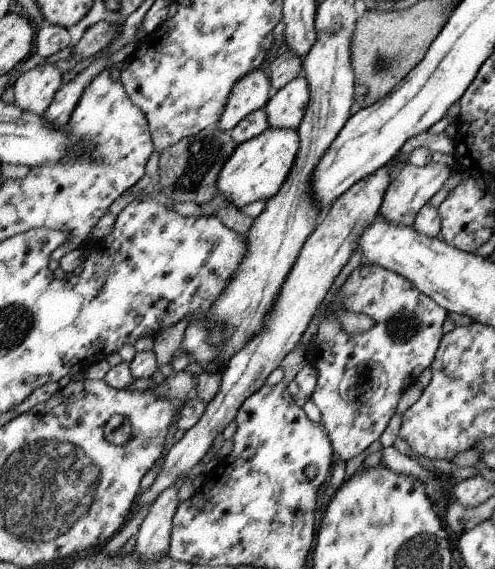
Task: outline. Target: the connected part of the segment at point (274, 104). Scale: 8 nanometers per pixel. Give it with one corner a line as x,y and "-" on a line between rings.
302,71
266,102
264,111
270,128
297,130
309,104
309,85

